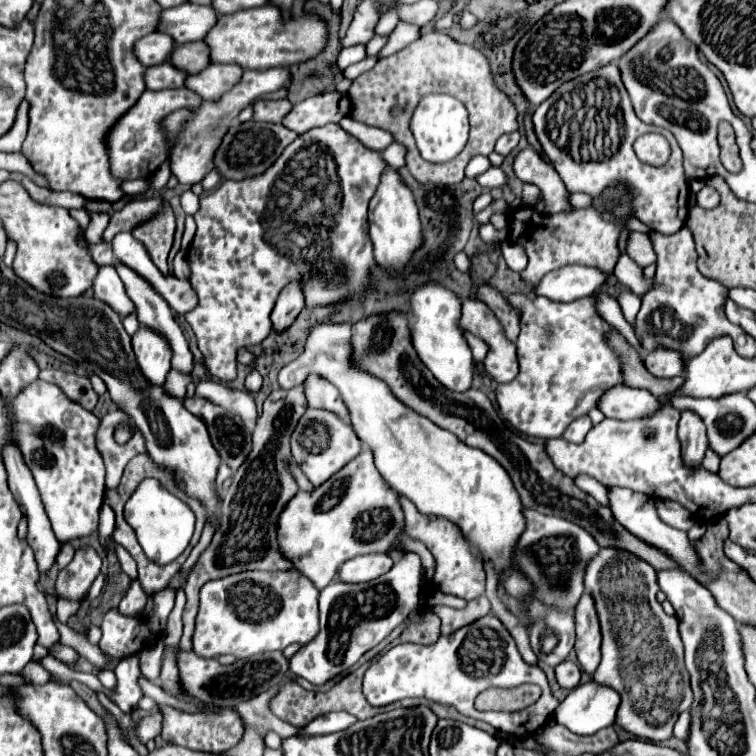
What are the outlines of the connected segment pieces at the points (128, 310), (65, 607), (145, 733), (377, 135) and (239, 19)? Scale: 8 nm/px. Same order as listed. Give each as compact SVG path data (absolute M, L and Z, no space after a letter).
M100 266L98 276L94 280L94 296L102 302L106 302L114 312L120 314L120 318L128 314L136 314L136 308L132 300L128 298L124 284L112 266Z
M58 597L56 615L59 621L63 624L66 624L68 621L68 618L73 613L76 613L79 607L80 607L80 603L76 601L70 601L70 600L66 600L61 597Z
M150 714L150 716L144 716L144 718L136 724L138 738L146 744L150 738L160 736L160 724L162 724L162 716L160 716L160 714Z
M346 116L344 120L338 122L340 128L344 128L350 136L354 136L356 140L360 140L364 146L368 146L370 150L378 150L382 152L382 148L386 148L392 140L390 132L386 130L380 130L380 128L372 128L372 126L364 126L362 122L356 122L352 120L350 116Z
M260 6L236 14L222 14L220 20L216 20L216 28L204 36L204 42L210 50L210 62L214 64L238 64L244 70L266 70L314 58L326 46L326 24L314 14L282 20L278 8Z

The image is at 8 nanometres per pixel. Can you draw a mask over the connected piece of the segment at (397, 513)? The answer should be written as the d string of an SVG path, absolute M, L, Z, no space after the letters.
M362 450L354 460L350 460L342 470L330 476L328 482L320 484L312 492L298 492L286 506L284 512L280 512L276 540L278 540L278 552L286 556L292 562L292 568L304 574L312 580L312 584L322 590L326 588L340 564L346 560L358 556L358 554L372 554L372 552L386 552L394 538L402 536L402 520L404 514L400 510L400 504L396 500L396 492L390 490L390 486L382 480L380 472L374 466L374 456L370 450Z

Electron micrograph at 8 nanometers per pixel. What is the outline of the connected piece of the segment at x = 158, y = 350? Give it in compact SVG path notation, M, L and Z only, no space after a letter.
M140 326L140 332L132 336L132 348L142 376L150 384L162 386L170 372L170 360L172 360L168 342L154 330Z

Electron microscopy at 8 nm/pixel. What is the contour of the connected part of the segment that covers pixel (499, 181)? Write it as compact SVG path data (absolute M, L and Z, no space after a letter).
M490 168L488 174L480 174L476 180L482 188L498 188L506 184L506 174L500 168Z

